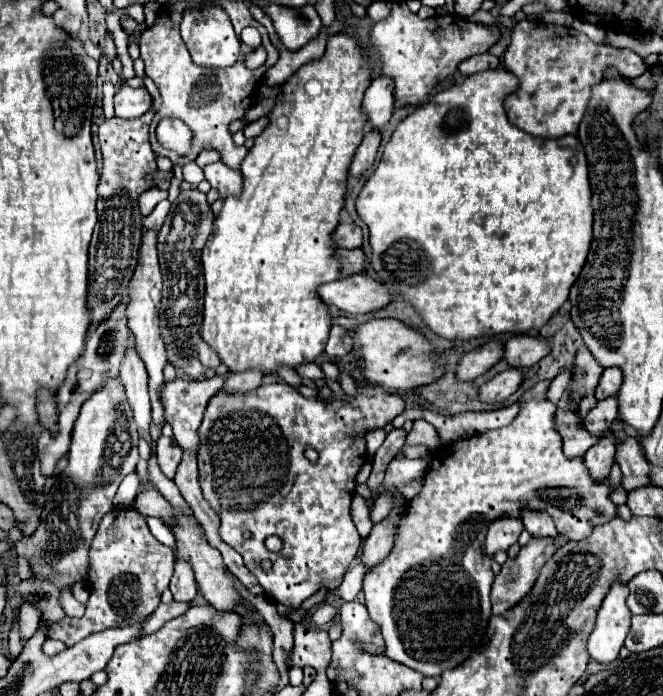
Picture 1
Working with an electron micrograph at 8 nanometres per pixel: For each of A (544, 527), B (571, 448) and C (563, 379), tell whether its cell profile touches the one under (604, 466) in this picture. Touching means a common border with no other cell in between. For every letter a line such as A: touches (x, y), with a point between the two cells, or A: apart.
A: apart
B: touches (592, 446)
C: apart

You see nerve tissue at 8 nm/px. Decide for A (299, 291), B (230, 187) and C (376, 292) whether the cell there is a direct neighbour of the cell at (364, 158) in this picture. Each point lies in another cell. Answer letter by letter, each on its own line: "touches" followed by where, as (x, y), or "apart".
A: touches (353, 154)
B: apart
C: apart

